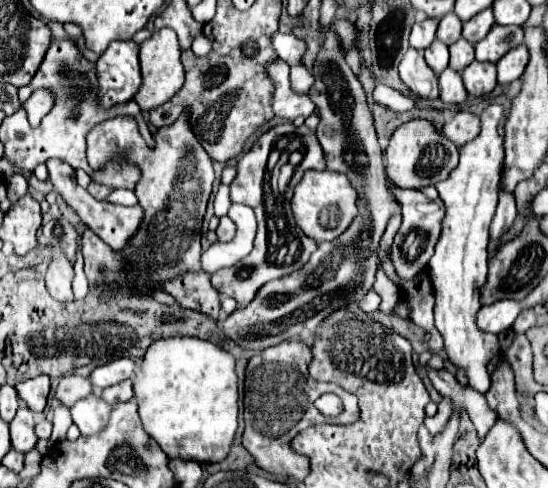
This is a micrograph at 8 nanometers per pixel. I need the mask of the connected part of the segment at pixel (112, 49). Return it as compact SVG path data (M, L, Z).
M111 42L109 48L95 62L97 70L97 102L101 110L115 104L129 102L141 86L139 44Z

